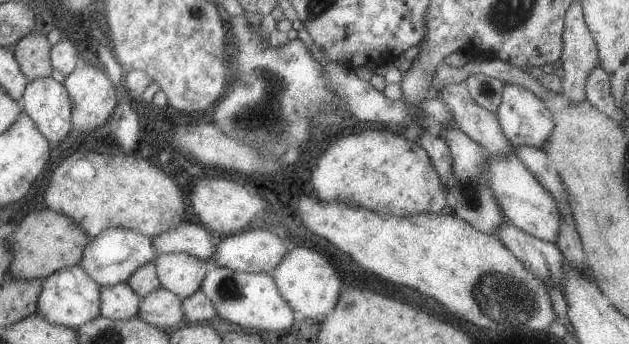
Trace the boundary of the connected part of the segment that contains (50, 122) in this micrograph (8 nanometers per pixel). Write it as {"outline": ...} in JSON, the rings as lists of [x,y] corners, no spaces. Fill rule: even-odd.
{"outline":[[[52,78],[28,82],[20,108],[48,142],[62,140],[72,126],[72,104],[64,84]]]}

